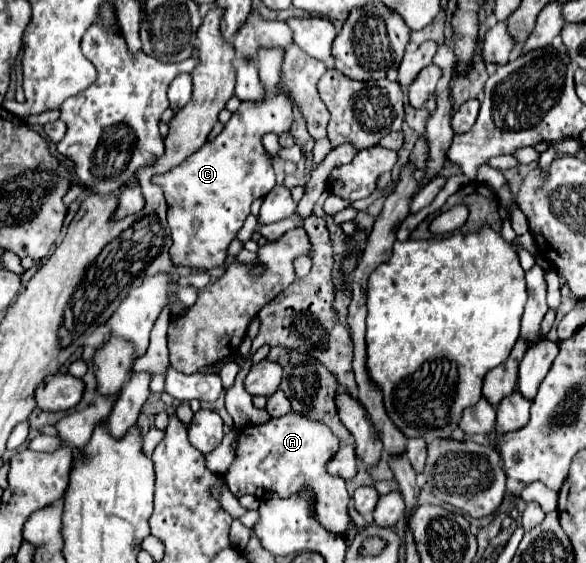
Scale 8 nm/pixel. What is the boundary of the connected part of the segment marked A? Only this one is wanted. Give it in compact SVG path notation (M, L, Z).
M289 413L279 419L269 419L267 423L243 427L239 431L237 461L227 471L225 483L235 497L251 493L263 501L291 497L295 491L299 491L299 487L309 485L315 493L315 513L319 515L323 527L327 527L331 533L345 535L357 529L347 515L351 497L345 489L345 481L331 477L325 469L327 461L337 453L337 449L339 437L335 437L325 423L319 423L309 415Z

